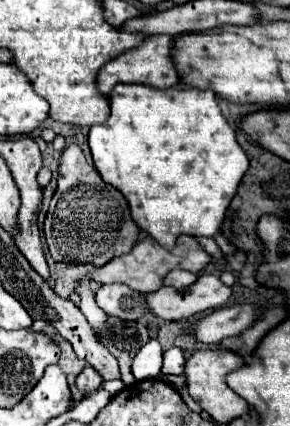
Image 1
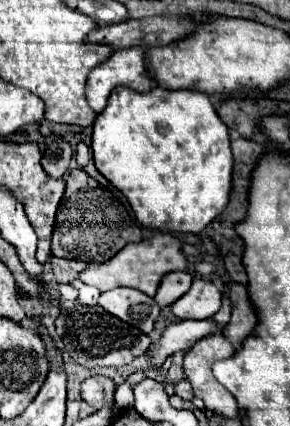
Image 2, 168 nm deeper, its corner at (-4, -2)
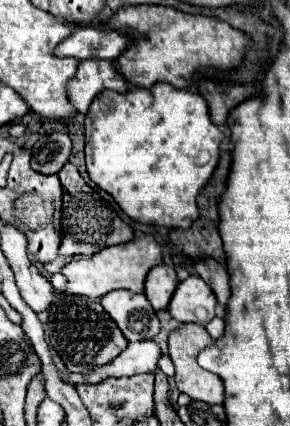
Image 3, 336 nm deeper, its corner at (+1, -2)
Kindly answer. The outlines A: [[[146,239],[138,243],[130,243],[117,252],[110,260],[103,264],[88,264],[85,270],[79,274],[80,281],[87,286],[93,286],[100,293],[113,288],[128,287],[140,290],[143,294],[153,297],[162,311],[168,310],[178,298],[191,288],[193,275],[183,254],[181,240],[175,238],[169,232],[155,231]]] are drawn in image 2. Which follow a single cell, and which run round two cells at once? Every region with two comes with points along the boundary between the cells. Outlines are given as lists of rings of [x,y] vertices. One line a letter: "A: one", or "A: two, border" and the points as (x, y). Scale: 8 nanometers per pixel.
A: two, border (187, 270), (169, 271), (160, 280), (153, 297)

